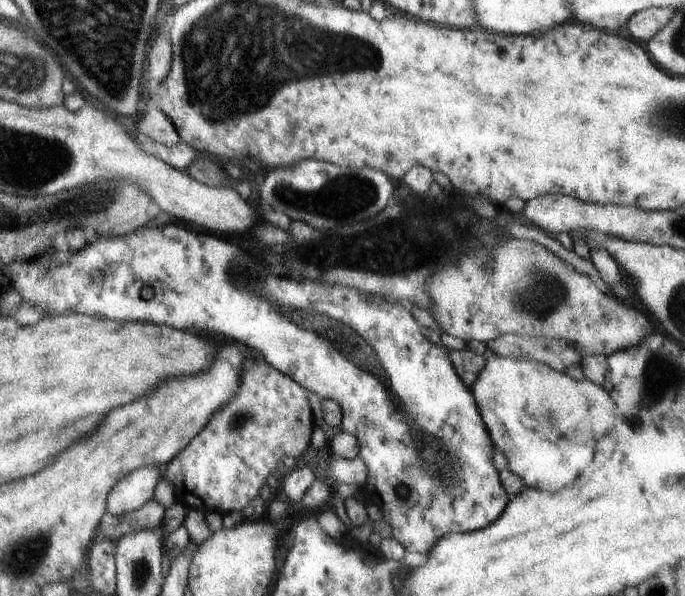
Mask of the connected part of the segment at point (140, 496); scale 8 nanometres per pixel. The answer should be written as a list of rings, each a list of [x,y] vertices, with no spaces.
[[[145,466],[117,481],[107,496],[107,512],[124,516],[142,508],[153,499],[162,476],[160,467]]]

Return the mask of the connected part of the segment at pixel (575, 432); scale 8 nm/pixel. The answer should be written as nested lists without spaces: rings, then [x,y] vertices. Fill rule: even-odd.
[[[492,356],[492,358],[486,362],[486,366],[477,374],[476,380],[471,386],[471,391],[472,396],[476,401],[478,410],[480,411],[480,416],[484,421],[486,430],[490,435],[490,440],[493,442],[495,448],[502,451],[502,454],[506,456],[506,460],[508,461],[507,468],[510,469],[517,477],[520,477],[525,482],[525,486],[538,488],[538,490],[546,490],[546,492],[558,492],[558,490],[562,490],[562,488],[570,486],[570,484],[572,484],[572,480],[584,472],[584,464],[582,464],[582,462],[586,460],[586,466],[592,462],[596,442],[598,442],[600,438],[604,438],[608,432],[612,432],[612,430],[614,430],[614,426],[616,426],[614,401],[605,389],[598,386],[596,383],[590,382],[586,378],[581,382],[574,381],[571,377],[568,377],[566,373],[554,370],[547,364],[539,363],[535,360]],[[580,430],[586,434],[584,438],[580,438]]]

